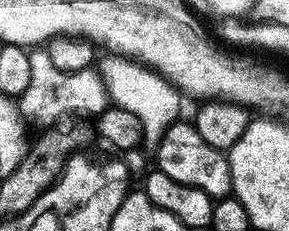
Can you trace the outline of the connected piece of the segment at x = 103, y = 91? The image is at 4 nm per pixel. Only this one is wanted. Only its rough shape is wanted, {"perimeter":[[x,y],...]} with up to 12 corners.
{"perimeter":[[30,50],[29,87],[17,98],[28,126],[108,108],[94,68],[61,71]]}

